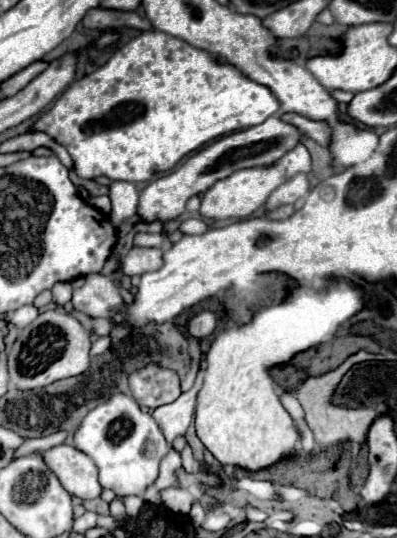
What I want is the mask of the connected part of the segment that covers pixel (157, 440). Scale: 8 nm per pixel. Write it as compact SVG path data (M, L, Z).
M123 393L113 395L107 403L87 413L81 427L75 431L75 447L95 461L103 489L137 497L157 479L159 463L169 453L169 443L157 421L149 413L143 413L133 397Z

